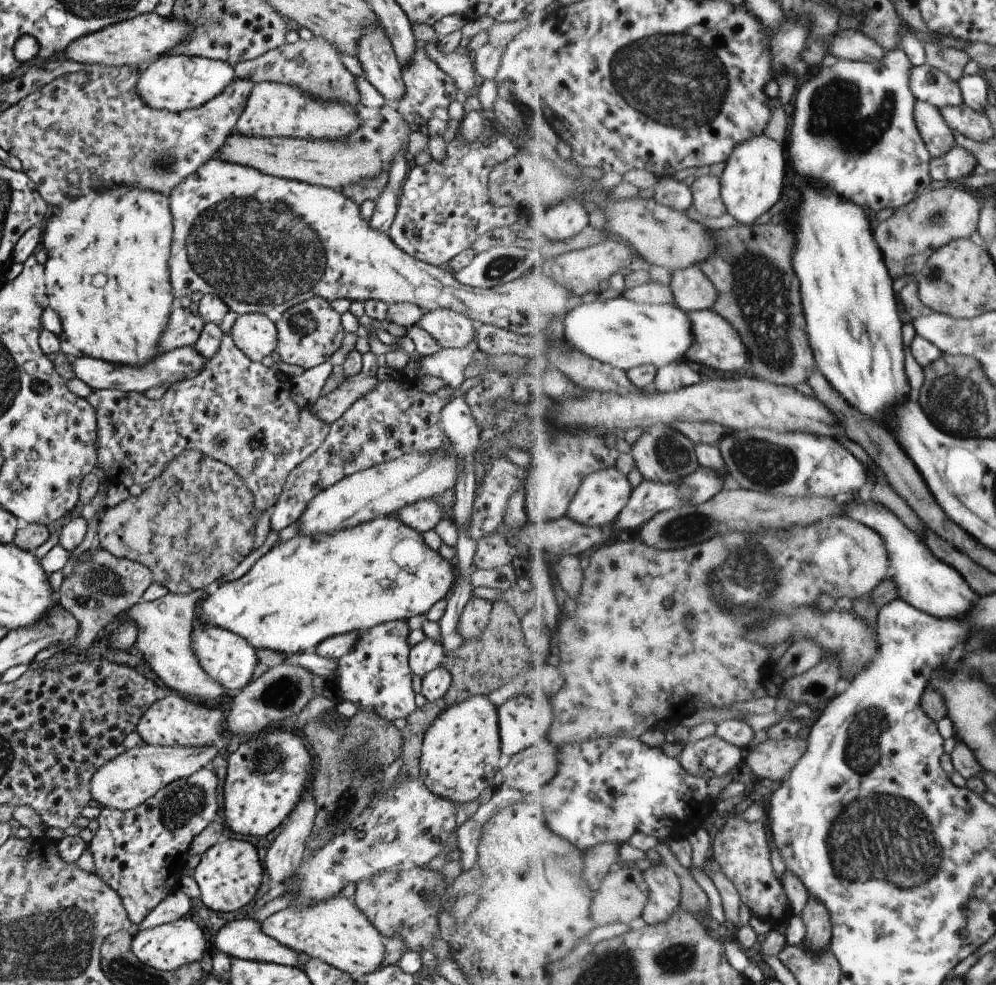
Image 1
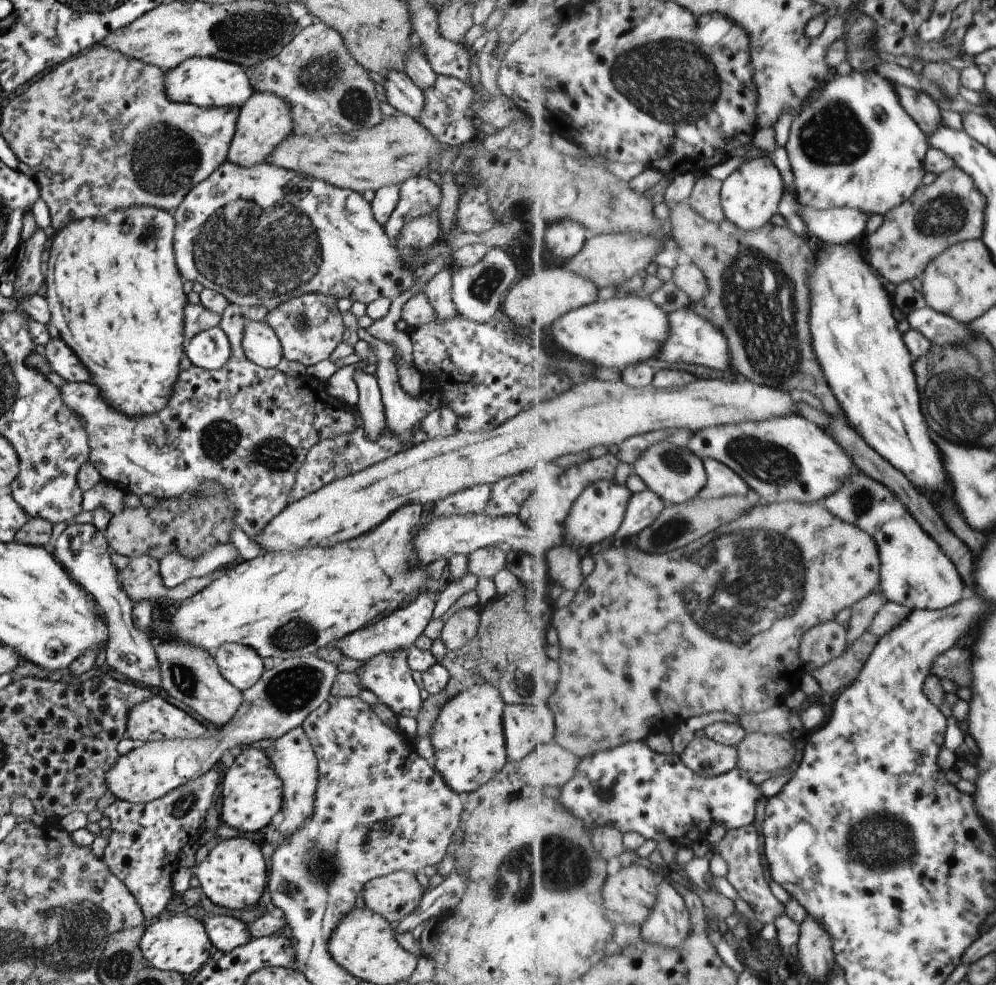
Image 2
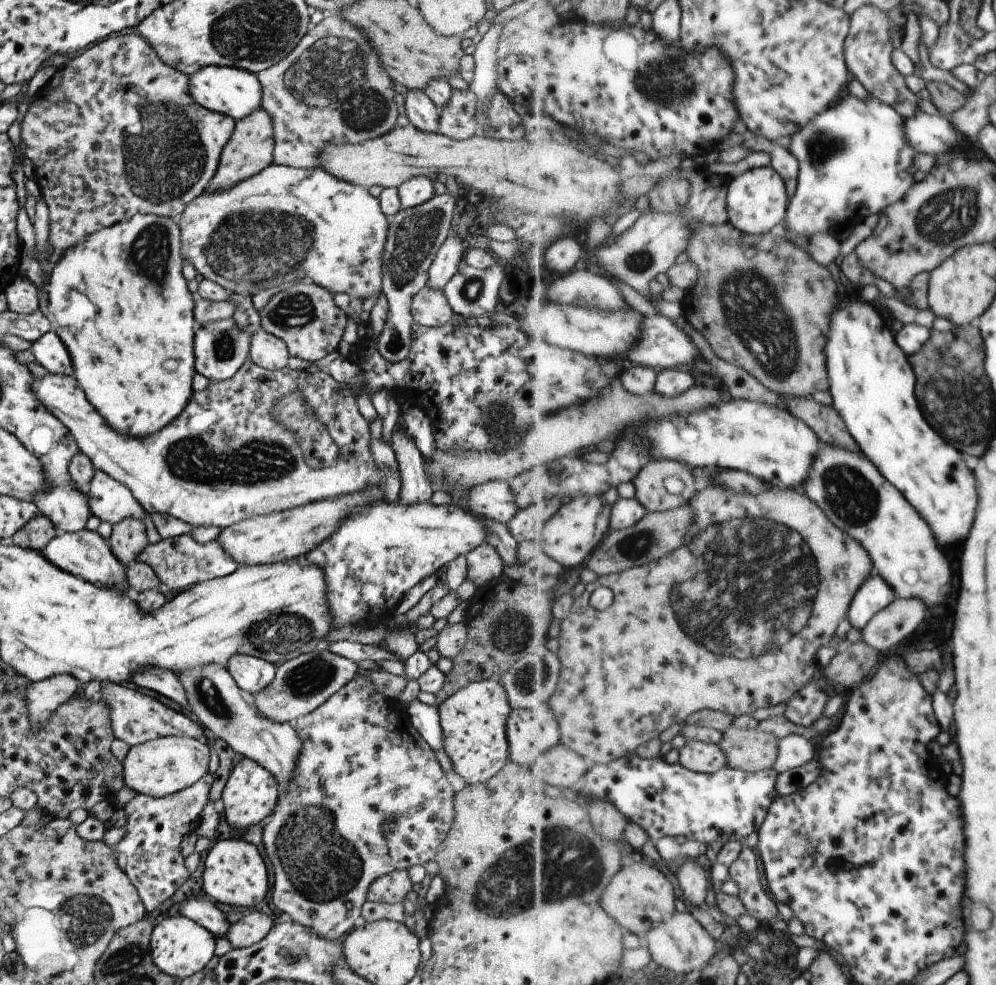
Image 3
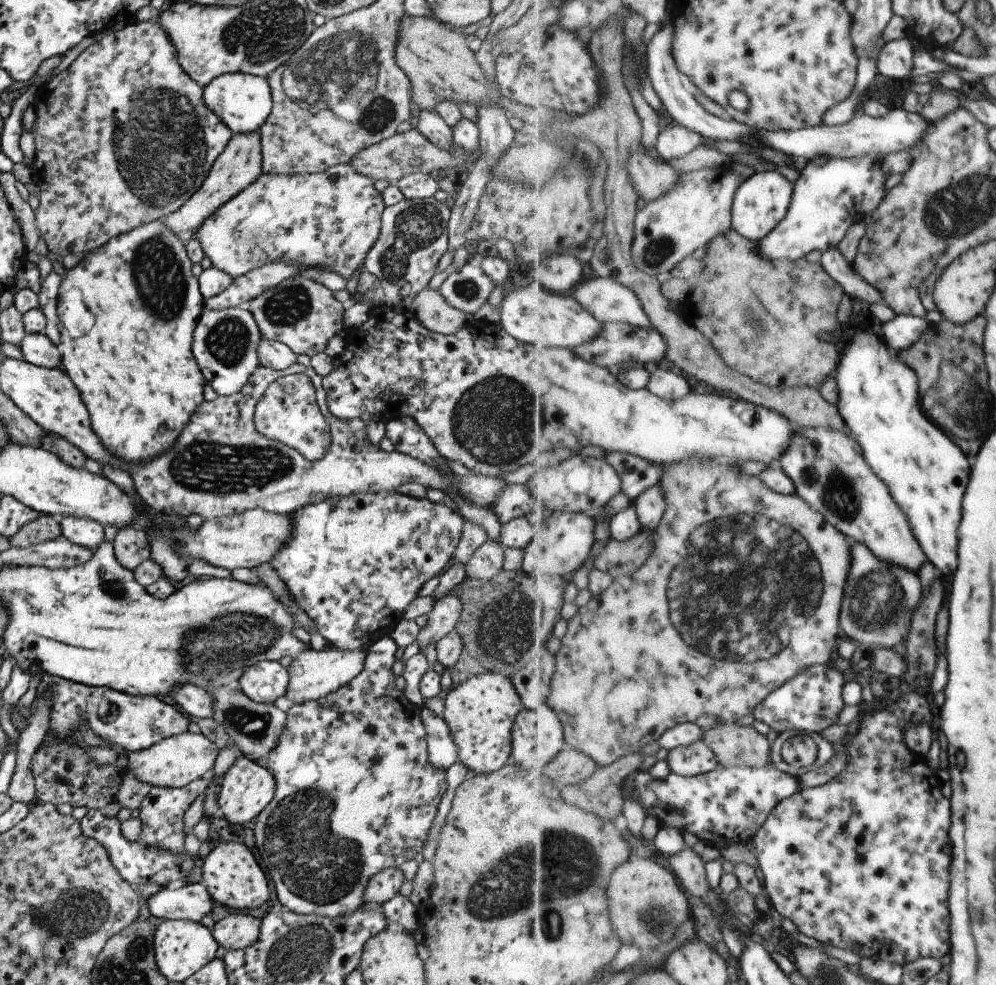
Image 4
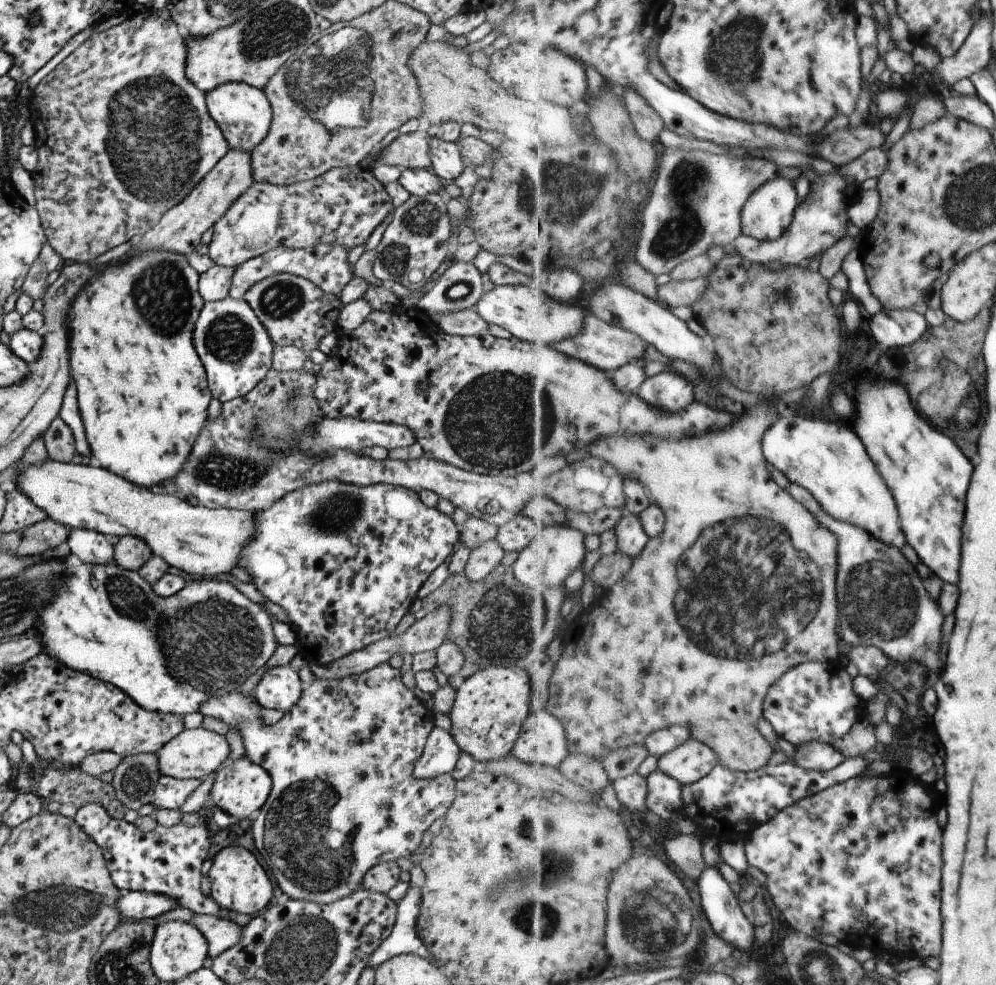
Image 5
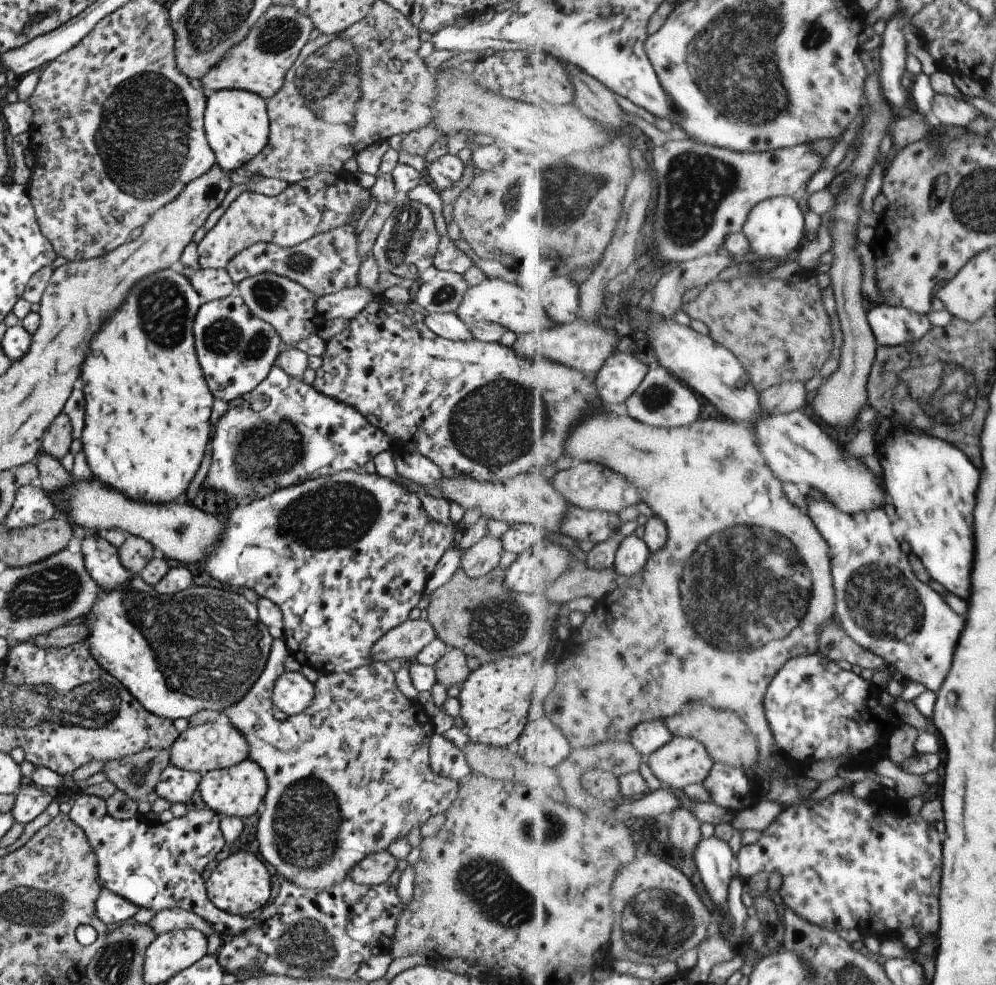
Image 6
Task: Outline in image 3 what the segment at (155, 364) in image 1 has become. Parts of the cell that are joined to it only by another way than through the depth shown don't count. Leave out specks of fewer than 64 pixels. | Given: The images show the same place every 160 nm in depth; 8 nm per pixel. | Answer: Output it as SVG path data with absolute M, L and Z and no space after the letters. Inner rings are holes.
M56 329L47 330L33 340L30 348L35 362L51 375L71 375L72 362L67 350L57 336Z

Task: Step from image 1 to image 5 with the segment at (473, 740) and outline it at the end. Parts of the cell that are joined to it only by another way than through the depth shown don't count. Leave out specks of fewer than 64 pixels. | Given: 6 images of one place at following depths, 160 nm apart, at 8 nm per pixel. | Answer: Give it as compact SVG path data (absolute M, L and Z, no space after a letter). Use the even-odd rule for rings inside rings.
M486 666L464 678L463 683L455 690L452 707L448 710L450 730L455 744L475 762L496 761L511 755L520 724L529 712L530 682L527 673L516 666Z

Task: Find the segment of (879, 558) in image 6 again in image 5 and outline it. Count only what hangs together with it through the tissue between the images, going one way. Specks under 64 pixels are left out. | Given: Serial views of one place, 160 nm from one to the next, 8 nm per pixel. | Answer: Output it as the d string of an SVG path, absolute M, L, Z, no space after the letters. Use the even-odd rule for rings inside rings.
M791 481L785 490L804 503L822 525L838 536L836 589L841 637L853 647L877 646L898 664L909 659L925 663L930 670L931 682L941 676L943 672L937 674L937 670L941 666L939 642L945 618L939 606L929 598L915 566L901 550L877 540L868 530L833 518L804 486Z

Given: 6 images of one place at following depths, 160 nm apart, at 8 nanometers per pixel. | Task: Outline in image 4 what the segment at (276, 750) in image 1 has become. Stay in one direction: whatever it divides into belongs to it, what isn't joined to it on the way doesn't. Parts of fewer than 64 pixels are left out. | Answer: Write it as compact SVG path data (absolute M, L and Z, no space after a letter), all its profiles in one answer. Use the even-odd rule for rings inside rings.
M244 756L235 759L227 772L219 779L217 804L222 816L231 824L251 824L274 795L275 783L272 774L265 767Z

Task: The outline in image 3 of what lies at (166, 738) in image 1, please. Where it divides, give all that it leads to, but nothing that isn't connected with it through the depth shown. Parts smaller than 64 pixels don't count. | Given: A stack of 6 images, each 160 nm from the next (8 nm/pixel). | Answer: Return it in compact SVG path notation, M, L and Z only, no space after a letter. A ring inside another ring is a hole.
M104 683L98 696L110 708L110 729L114 738L126 742L130 747L167 735L196 739L204 734L204 730L183 713L123 685Z

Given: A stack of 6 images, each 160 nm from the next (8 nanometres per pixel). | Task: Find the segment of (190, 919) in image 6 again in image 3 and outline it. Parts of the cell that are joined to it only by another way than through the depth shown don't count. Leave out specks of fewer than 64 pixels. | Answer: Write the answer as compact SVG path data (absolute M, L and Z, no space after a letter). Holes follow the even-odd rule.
M249 912L237 922L229 925L225 938L231 948L245 948L259 942L272 926L272 920L264 913Z

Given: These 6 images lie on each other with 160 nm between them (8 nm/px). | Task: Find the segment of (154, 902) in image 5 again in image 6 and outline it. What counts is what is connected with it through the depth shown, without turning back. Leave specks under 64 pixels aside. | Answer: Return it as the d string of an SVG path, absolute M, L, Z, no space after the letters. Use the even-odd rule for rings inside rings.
M101 888L94 901L97 918L107 927L117 922L131 920L133 914L139 909L138 906L127 902L106 888Z

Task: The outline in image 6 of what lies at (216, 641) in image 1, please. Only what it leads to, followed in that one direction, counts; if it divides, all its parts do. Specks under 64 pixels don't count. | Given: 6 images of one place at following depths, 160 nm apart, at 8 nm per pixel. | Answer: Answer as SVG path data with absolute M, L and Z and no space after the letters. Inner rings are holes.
M281 671L270 690L270 699L274 710L291 716L300 713L312 701L313 693L313 684L300 671Z

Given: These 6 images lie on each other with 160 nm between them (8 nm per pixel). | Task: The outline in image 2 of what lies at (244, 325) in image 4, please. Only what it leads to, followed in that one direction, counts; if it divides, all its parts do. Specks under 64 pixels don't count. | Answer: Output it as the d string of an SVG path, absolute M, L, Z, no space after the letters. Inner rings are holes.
M219 326L211 327L190 338L185 356L199 369L219 370L230 357L230 344Z

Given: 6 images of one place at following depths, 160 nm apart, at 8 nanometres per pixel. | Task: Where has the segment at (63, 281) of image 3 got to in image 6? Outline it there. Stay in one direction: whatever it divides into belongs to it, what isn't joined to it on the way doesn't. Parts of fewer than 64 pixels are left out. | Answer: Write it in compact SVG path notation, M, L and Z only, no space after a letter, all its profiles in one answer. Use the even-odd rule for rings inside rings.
M173 266L167 269L161 269L155 271L154 273L148 274L146 277L140 278L132 287L129 289L129 293L127 298L125 298L125 302L121 302L121 306L113 312L113 316L111 318L107 318L105 322L101 322L101 330L97 330L97 334L95 334L95 338L89 342L89 350L87 350L87 354L85 354L83 359L83 366L81 366L81 374L78 376L81 382L78 382L78 385L83 393L84 401L86 402L84 405L84 415L83 415L83 427L81 431L80 443L82 444L82 451L86 458L86 462L88 467L90 468L90 472L93 477L97 480L101 481L103 485L107 485L111 489L118 490L118 492L122 492L126 497L136 501L145 501L148 503L168 503L171 501L176 501L181 494L185 495L185 488L187 488L187 484L197 468L199 468L199 464L201 464L201 458L203 458L203 452L205 452L205 445L207 444L207 434L209 432L209 413L211 408L211 402L213 402L212 394L209 392L207 388L203 372L200 368L200 364L198 363L195 351L194 351L194 342L192 339L192 322L197 312L197 309L205 302L199 294L196 293L196 290L190 285L189 277L186 277L183 273L177 271L177 266Z

